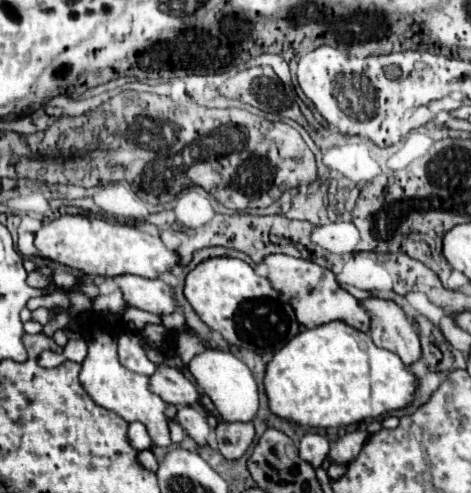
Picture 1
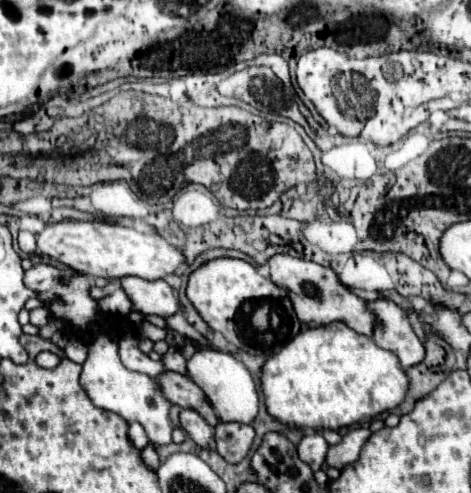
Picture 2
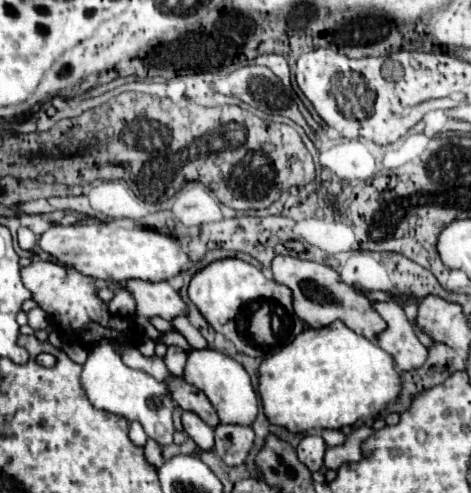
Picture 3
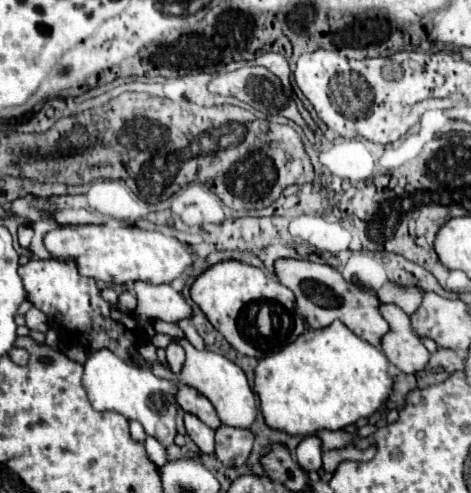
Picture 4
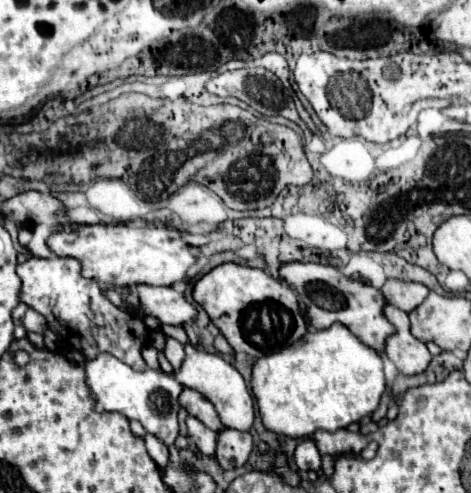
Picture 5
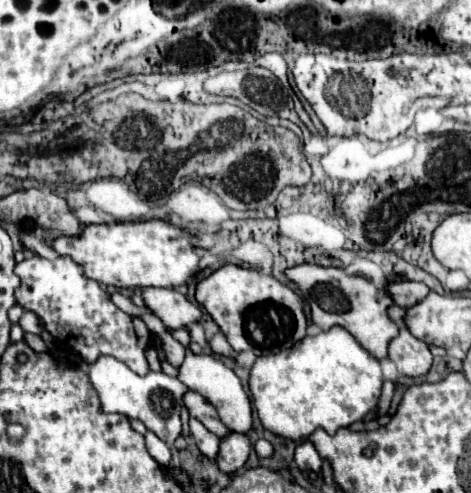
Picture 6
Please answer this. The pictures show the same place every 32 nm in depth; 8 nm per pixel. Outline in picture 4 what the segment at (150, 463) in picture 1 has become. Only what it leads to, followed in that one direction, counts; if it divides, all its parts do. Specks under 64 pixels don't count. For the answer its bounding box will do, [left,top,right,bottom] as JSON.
[144,436,168,468]

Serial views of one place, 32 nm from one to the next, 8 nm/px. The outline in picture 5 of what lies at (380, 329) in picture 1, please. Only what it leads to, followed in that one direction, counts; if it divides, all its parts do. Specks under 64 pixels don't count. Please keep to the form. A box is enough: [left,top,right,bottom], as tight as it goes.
[384,304,432,376]

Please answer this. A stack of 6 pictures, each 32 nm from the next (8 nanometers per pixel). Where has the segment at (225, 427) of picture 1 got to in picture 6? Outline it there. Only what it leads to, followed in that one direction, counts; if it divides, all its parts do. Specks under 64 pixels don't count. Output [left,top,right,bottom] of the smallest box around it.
[218,432,250,474]

